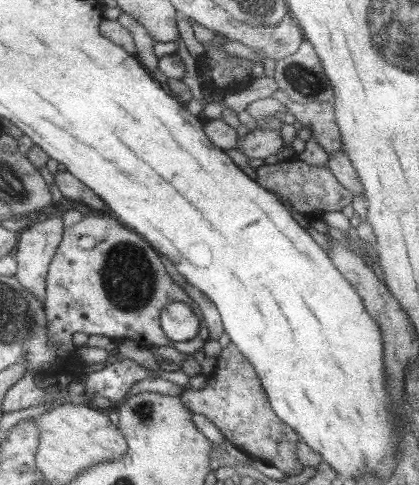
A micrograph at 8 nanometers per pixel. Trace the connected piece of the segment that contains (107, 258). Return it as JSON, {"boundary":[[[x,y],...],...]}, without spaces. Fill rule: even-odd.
{"boundary":[[[92,212],[87,214],[80,224],[66,230],[64,241],[52,263],[47,282],[47,299],[44,302],[47,307],[49,337],[59,352],[65,350],[76,352],[78,349],[74,344],[76,332],[85,332],[88,335],[102,334],[110,339],[130,338],[148,348],[152,345],[173,346],[187,356],[204,350],[204,346],[212,339],[209,325],[204,326],[200,334],[188,342],[172,340],[166,334],[162,322],[163,310],[174,301],[187,302],[190,306],[195,302],[190,293],[174,280],[163,261],[162,254],[152,246],[152,243],[146,240],[145,236],[127,228],[120,219],[113,218],[109,214]],[[86,236],[96,239],[97,243],[93,249],[82,248],[80,242]]]}

